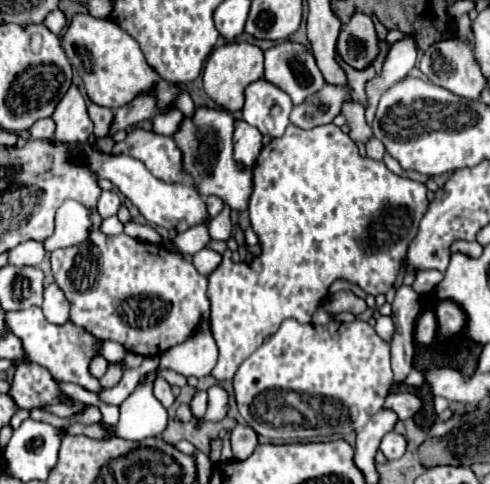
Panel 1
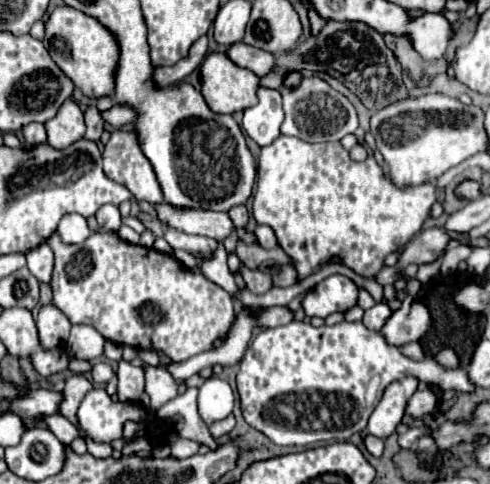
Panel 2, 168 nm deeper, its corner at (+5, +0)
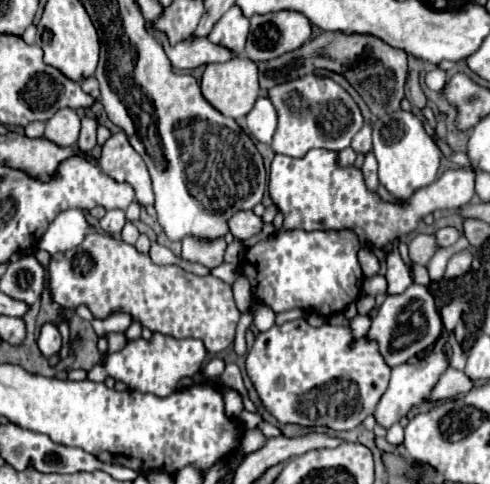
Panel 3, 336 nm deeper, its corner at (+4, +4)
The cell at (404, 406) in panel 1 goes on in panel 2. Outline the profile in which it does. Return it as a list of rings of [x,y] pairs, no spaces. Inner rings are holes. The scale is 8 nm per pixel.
[[[417,390],[407,404],[407,414],[411,414],[413,418],[419,418],[423,414],[433,412],[437,404],[439,404],[439,396],[433,390]]]

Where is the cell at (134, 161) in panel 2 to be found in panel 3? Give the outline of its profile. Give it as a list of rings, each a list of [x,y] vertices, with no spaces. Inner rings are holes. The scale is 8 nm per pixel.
[[[122,130],[112,134],[106,140],[106,144],[102,146],[100,168],[110,178],[114,178],[118,182],[128,182],[134,188],[136,200],[142,206],[154,204],[154,192],[152,192],[152,182],[150,182],[146,164],[142,162],[140,154],[130,146],[130,142]]]

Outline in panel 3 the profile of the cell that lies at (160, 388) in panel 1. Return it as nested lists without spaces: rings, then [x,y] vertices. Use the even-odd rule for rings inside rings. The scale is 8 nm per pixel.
[[[154,334],[150,342],[140,338],[140,340],[128,342],[120,352],[106,354],[104,362],[94,364],[94,372],[88,372],[88,380],[104,382],[106,378],[114,378],[128,384],[128,388],[132,390],[140,390],[140,392],[148,392],[158,398],[164,398],[176,392],[180,378],[194,376],[196,372],[200,372],[204,358],[206,358],[206,348],[202,342],[194,338],[176,340],[164,334]],[[124,350],[128,350],[126,358],[124,358]]]

